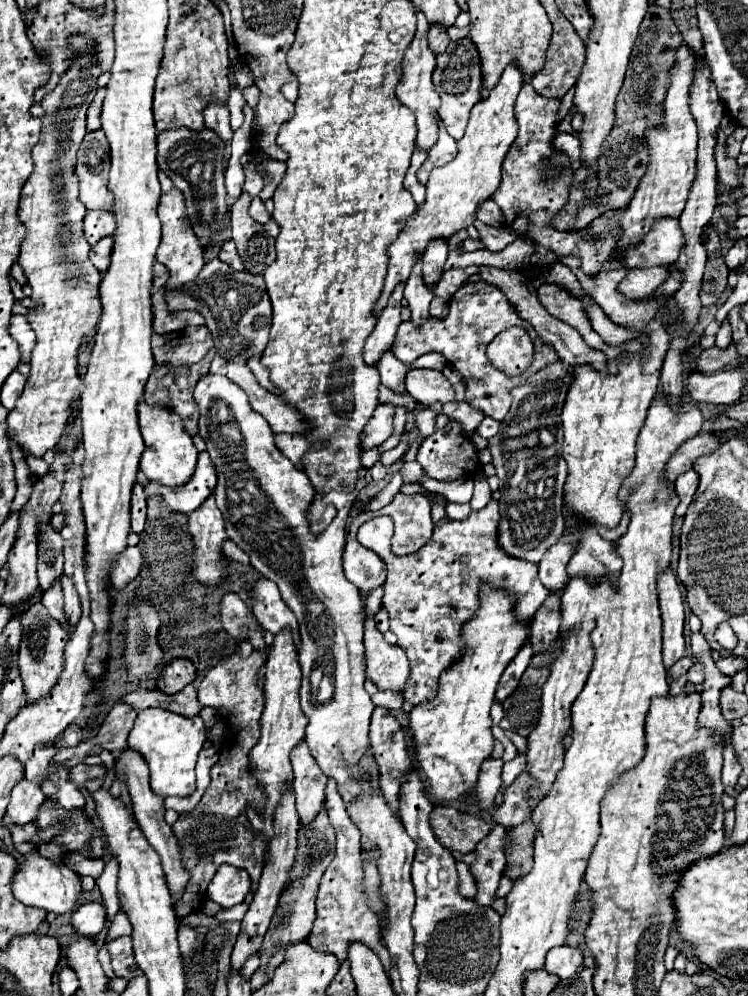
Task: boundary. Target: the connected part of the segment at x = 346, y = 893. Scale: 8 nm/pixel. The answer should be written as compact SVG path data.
M333 780L327 782L325 804L327 804L329 820L337 830L337 850L335 850L333 862L325 870L321 884L319 884L317 918L315 918L311 936L309 936L309 946L317 952L333 954L337 956L339 962L345 962L347 946L351 942L363 942L379 956L385 972L389 972L391 960L389 960L389 952L383 940L379 938L379 916L375 914L375 910L371 910L371 906L367 906L367 896L363 896L363 862L361 862L361 842L359 842L361 834L359 834L359 828L351 822L345 810L345 802L339 796L337 784Z

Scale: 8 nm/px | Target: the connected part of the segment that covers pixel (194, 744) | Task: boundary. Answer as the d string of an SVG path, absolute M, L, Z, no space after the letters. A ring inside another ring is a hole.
M147 708L139 712L129 734L129 748L139 752L151 772L151 790L159 796L189 796L195 792L195 764L207 740L203 720L185 718L165 708Z

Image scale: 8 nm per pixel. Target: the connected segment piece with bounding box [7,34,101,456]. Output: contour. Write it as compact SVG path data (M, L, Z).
M75 34L69 38L69 44L77 52L77 58L61 76L55 90L41 102L45 110L41 138L31 152L35 168L21 190L19 202L19 220L27 234L17 262L25 270L33 290L27 320L37 334L37 344L31 352L27 386L7 418L7 438L15 440L31 456L43 456L47 450L53 450L65 430L67 418L71 416L71 402L83 390L83 380L77 374L77 352L83 338L93 334L101 314L101 272L89 260L91 246L83 234L87 208L79 200L79 182L75 178L75 154L87 134L85 114L95 96L101 68L95 62L95 54L91 52L93 44L87 36Z

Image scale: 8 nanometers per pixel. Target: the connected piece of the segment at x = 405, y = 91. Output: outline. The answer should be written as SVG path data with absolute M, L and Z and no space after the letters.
M417 12L417 32L415 32L415 38L411 42L411 46L407 48L407 54L403 58L403 78L397 86L397 98L399 102L403 102L407 108L411 108L415 112L415 118L417 118L417 148L427 152L431 150L431 146L435 146L437 142L437 132L439 132L439 126L437 126L437 112L439 112L439 94L435 92L435 86L431 82L431 74L435 70L435 56L433 52L429 50L429 44L427 44L427 32L429 32L429 24L423 16L423 12Z

